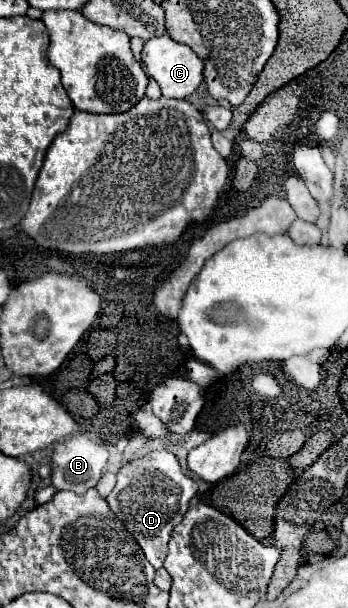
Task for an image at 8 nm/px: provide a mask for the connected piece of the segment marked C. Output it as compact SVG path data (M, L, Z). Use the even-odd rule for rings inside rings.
M162 34L158 38L150 38L148 42L144 42L142 66L146 68L148 76L158 82L158 86L162 90L162 96L178 98L178 100L190 96L200 86L202 70L204 70L202 60L188 46L184 46L180 42L174 42L168 34Z

